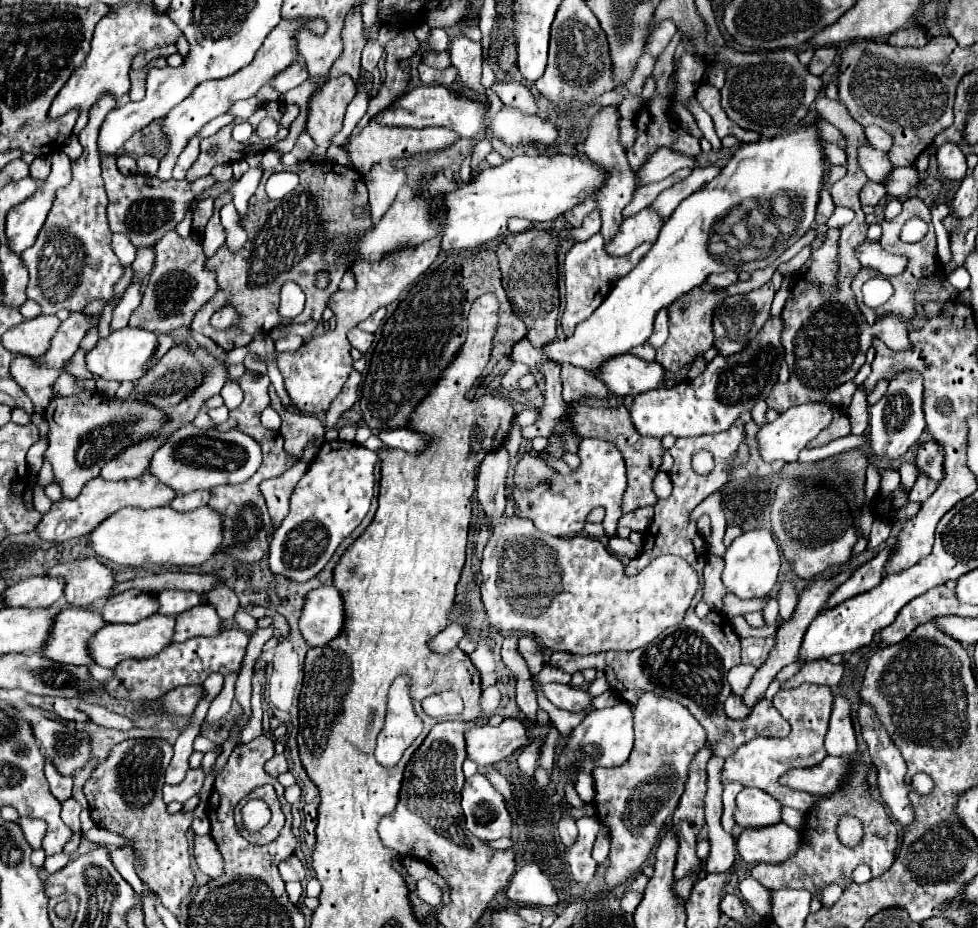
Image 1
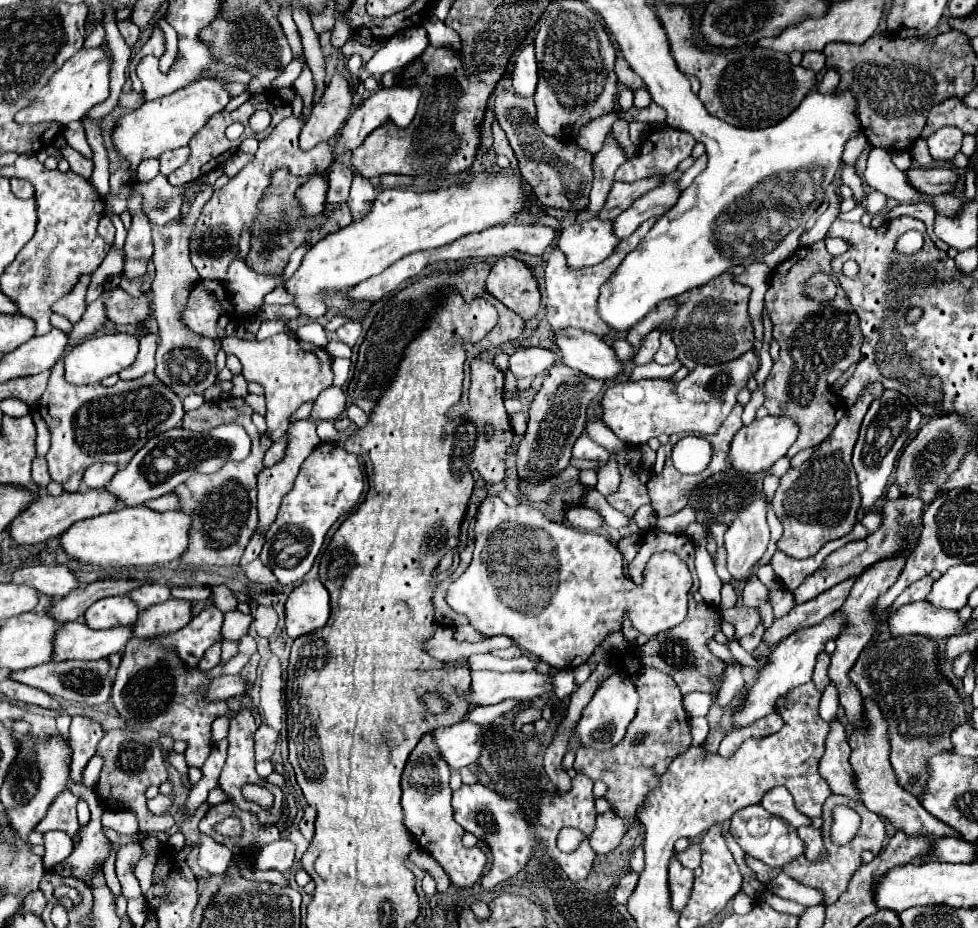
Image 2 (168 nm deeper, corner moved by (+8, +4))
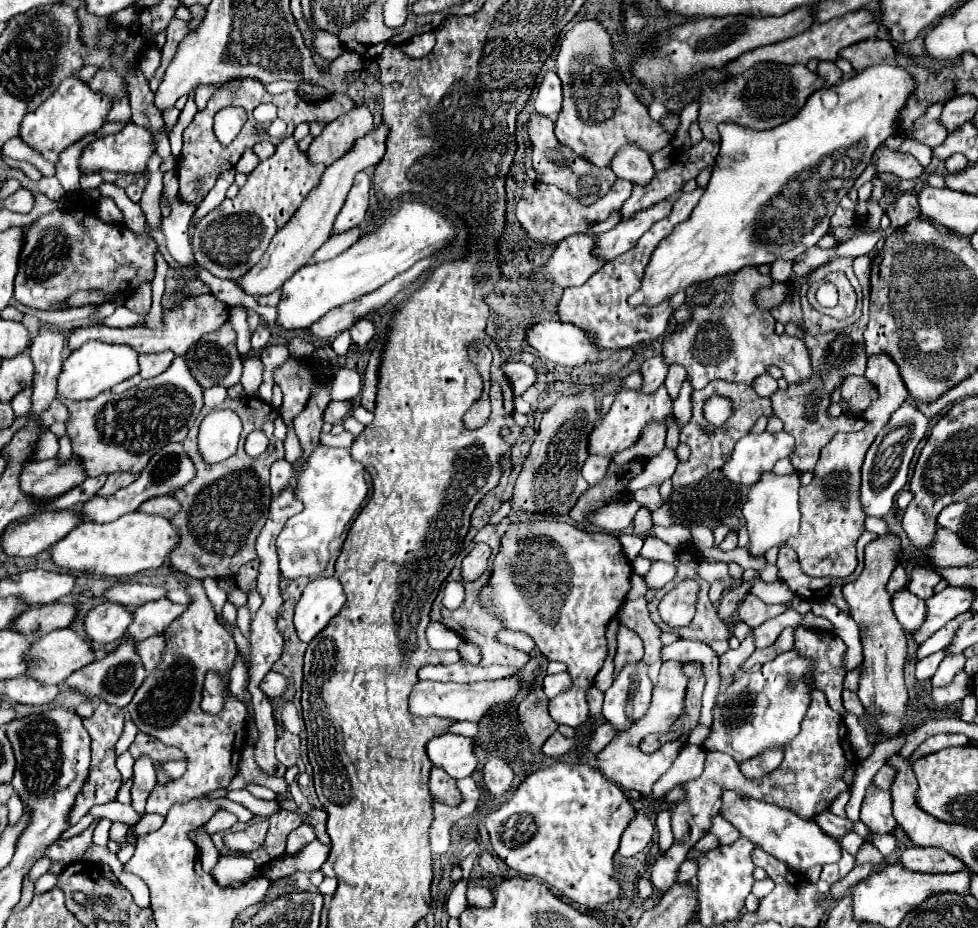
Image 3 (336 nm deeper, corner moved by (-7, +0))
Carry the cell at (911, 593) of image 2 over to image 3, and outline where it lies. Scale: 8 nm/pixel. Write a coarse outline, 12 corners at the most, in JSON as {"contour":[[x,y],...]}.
{"contour":[[914,569],[908,591],[920,599],[934,595],[940,575]]}

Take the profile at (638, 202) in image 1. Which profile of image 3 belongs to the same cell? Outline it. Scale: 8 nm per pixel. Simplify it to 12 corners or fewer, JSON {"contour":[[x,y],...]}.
{"contour":[[618,179],[582,205],[554,185],[532,183],[516,207],[538,245],[586,233],[632,193]]}

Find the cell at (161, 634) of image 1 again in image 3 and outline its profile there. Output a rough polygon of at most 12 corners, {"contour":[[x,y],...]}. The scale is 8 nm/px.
{"contour":[[58,629],[30,649],[28,673],[60,685],[96,661],[92,641]]}

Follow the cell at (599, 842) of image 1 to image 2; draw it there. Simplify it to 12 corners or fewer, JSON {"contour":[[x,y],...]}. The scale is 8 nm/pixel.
{"contour":[[613,811],[598,814],[590,846],[598,855],[621,843],[627,821]]}

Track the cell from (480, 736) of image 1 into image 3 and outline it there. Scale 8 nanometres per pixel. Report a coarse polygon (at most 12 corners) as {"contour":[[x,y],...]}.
{"contour":[[456,733],[432,737],[430,761],[454,779],[478,765],[474,737]]}

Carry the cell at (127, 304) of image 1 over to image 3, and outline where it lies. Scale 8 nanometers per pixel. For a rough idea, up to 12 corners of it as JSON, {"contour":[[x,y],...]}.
{"contour":[[128,123],[90,143],[80,171],[148,173],[156,145],[148,127]]}

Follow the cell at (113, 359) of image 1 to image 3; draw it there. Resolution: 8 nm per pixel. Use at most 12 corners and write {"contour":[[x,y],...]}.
{"contour":[[88,341],[62,363],[58,391],[94,399],[138,373],[130,345]]}

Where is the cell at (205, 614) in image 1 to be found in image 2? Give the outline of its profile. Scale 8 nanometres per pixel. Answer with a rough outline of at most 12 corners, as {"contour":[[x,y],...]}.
{"contour":[[167,599],[139,613],[135,637],[169,635],[191,619],[189,601]]}

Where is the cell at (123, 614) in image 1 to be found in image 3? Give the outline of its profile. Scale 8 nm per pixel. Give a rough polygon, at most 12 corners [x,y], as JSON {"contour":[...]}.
{"contour":[[100,603],[84,621],[86,637],[96,645],[122,639],[132,611]]}

